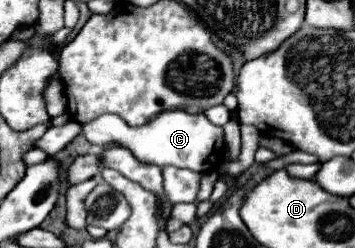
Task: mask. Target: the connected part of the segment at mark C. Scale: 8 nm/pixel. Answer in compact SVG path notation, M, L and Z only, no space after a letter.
M165 111L151 119L149 123L141 127L129 127L121 117L117 115L101 115L93 119L91 123L81 125L83 135L89 143L107 147L107 145L121 145L129 149L141 163L157 165L157 167L181 167L191 169L199 173L213 171L219 163L221 151L225 149L223 143L223 127L213 125L205 115L191 115L185 111Z

